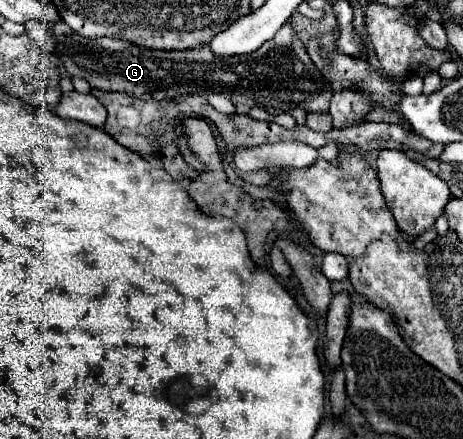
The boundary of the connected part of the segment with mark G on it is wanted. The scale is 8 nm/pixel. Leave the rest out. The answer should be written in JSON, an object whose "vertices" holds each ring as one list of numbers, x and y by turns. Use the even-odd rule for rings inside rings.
{"vertices":[[63,21,51,23,51,27,55,31,57,55,63,61,65,71,71,77,85,79,91,87,101,91,123,91,139,99,157,101,209,93,221,93,231,99,231,95,241,93,271,109,293,111,295,107,301,107,307,113,329,111,329,99,333,95,331,83,323,79,289,23,285,23,271,41,263,43,263,47,251,55,239,55,239,65,237,57,219,57,209,49,209,45,183,51,157,51,141,47,109,51,93,47,87,39,75,35,75,31,71,31]]}

